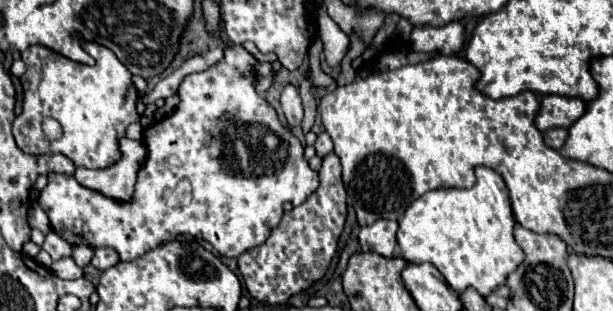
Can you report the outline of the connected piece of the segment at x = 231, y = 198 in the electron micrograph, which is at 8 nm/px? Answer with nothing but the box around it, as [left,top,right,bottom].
[38,45,320,261]

